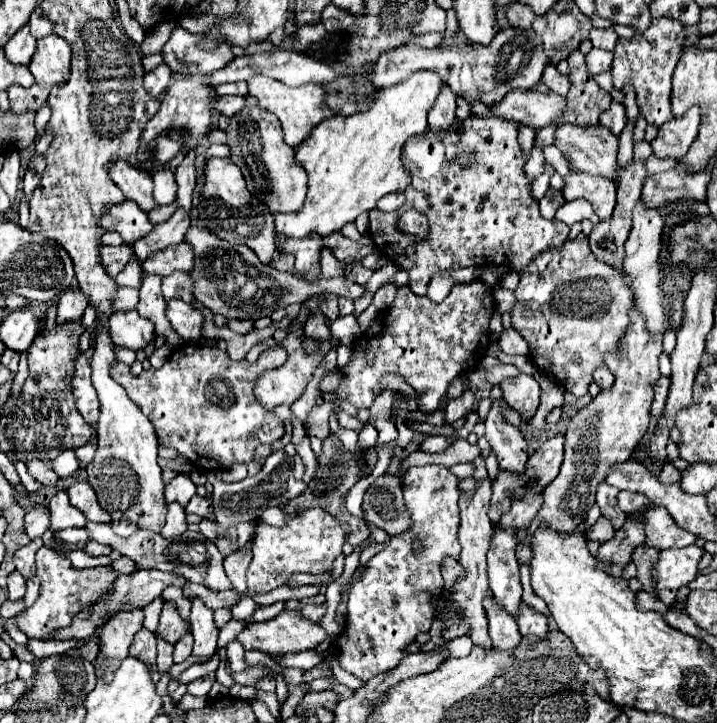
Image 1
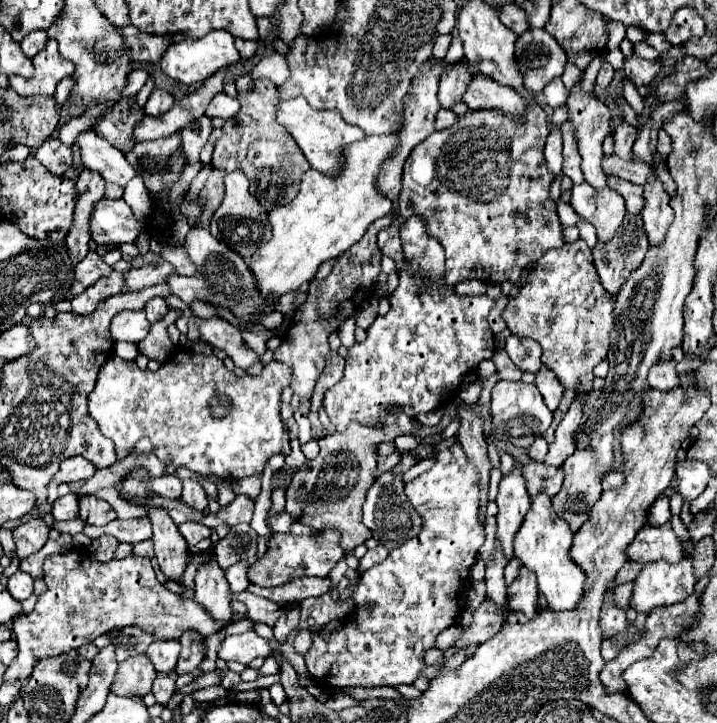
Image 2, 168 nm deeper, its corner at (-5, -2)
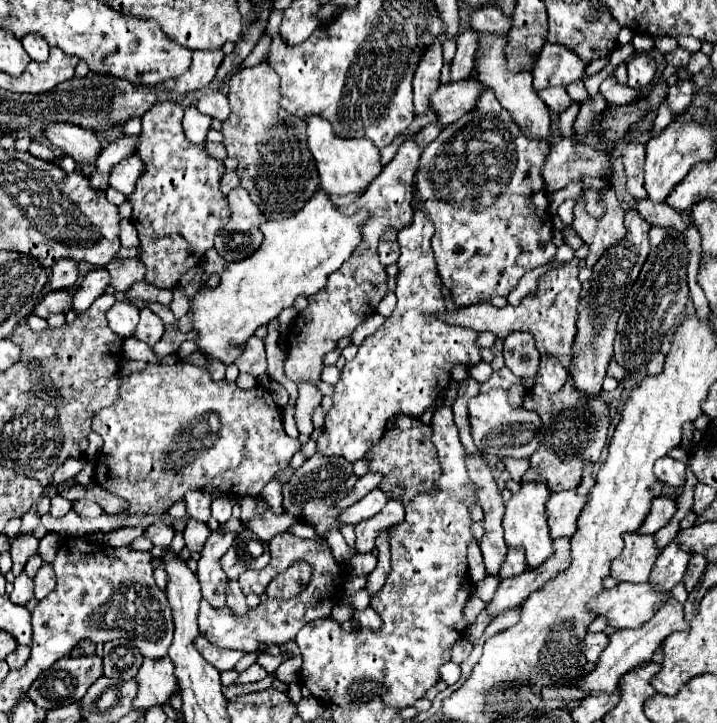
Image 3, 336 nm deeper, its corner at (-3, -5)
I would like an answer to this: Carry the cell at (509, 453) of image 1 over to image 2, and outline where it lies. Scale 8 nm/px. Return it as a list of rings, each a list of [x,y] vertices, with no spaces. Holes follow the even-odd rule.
[[[515,461],[515,467],[503,475],[499,483],[497,495],[497,543],[505,555],[505,559],[513,559],[513,539],[517,529],[521,527],[525,513],[531,507],[531,497],[525,487],[523,465]]]

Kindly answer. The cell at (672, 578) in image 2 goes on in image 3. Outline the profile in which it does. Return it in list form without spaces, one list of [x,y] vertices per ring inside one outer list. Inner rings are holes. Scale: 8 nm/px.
[[[617,584],[611,590],[599,592],[589,604],[589,612],[603,616],[611,628],[639,628],[653,616],[659,602],[669,598],[669,592],[659,592],[651,584]]]

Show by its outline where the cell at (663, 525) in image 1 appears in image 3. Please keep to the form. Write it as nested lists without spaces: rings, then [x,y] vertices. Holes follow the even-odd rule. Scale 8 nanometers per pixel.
[[[625,534],[625,548],[617,560],[611,562],[611,576],[617,582],[647,582],[659,552],[653,536]]]

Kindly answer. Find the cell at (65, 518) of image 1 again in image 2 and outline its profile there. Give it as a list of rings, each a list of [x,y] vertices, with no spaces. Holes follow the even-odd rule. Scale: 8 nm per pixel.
[[[69,493],[65,497],[59,497],[53,503],[51,515],[55,519],[75,519],[75,517],[79,517],[79,497],[75,493]]]

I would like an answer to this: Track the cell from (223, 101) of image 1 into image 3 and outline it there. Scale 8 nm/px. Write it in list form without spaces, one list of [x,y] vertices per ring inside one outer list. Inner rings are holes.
[[[209,90],[209,92],[203,92],[197,100],[197,110],[211,116],[211,118],[217,118],[217,120],[227,120],[229,116],[229,100],[225,94],[221,94],[219,90]]]

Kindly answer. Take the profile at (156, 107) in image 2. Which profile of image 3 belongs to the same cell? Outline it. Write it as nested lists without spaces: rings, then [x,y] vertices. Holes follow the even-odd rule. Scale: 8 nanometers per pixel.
[[[161,102],[157,104],[157,108],[151,108],[141,118],[143,130],[137,138],[135,154],[143,160],[143,172],[137,180],[135,192],[127,198],[133,206],[131,220],[139,234],[139,246],[137,246],[139,258],[147,268],[145,282],[163,290],[175,288],[185,272],[189,272],[193,266],[199,266],[203,262],[205,252],[213,248],[215,236],[225,228],[231,216],[227,200],[219,188],[219,182],[225,174],[225,164],[207,154],[205,142],[193,144],[185,138],[181,128],[181,118],[183,118],[183,108],[175,102]]]

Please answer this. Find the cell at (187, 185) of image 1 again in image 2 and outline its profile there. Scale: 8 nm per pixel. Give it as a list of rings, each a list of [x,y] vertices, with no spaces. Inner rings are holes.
[[[205,115],[199,117],[199,121],[193,121],[191,125],[187,125],[181,131],[183,153],[185,153],[187,161],[189,161],[189,165],[199,163],[199,153],[205,147],[207,139],[209,139],[209,133],[211,133],[211,119],[207,119]]]

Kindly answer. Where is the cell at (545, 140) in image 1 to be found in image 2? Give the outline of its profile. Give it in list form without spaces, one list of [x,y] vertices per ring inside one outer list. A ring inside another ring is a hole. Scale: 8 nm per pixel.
[[[563,123],[561,127],[561,135],[563,138],[563,175],[571,177],[573,183],[583,183],[583,171],[581,171],[581,157],[579,157],[579,151],[577,151],[577,145],[575,145],[575,137],[571,133],[571,125]]]

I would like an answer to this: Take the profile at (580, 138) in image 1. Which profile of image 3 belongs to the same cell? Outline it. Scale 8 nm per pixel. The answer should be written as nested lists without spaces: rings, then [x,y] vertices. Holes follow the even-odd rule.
[[[649,198],[637,200],[635,210],[651,224],[651,226],[665,226],[665,228],[675,228],[679,232],[685,232],[689,226],[693,226],[691,216],[681,216],[673,208],[669,208],[665,202],[651,202]]]

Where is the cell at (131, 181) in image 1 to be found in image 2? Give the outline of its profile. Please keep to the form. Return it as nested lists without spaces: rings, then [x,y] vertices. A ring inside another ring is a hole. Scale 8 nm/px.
[[[83,131],[77,137],[77,145],[83,153],[83,165],[97,171],[105,181],[125,187],[137,175],[137,171],[127,163],[125,155],[107,141],[99,139],[93,131]]]

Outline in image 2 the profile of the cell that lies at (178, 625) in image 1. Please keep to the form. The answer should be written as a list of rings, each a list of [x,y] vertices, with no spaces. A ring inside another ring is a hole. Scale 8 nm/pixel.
[[[157,639],[155,643],[149,645],[147,655],[151,657],[151,661],[153,661],[157,671],[167,673],[167,671],[175,669],[177,659],[179,659],[179,651],[181,651],[179,639],[167,639],[167,641],[159,641]]]

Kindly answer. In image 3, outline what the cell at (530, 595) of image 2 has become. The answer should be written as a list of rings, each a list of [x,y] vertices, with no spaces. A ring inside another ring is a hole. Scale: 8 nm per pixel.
[[[507,548],[507,556],[505,556],[505,562],[501,566],[501,572],[499,576],[505,578],[505,576],[515,576],[519,572],[525,572],[527,570],[527,560],[525,560],[525,552],[523,548],[515,550],[515,548]]]

